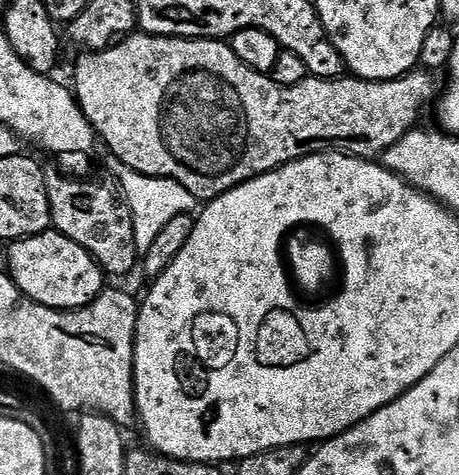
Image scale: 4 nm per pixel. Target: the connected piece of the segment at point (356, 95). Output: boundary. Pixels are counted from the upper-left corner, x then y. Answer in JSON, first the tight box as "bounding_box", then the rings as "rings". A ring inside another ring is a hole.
{"bounding_box":[73,31,435,202],"rings":[[[138,31],[130,34],[120,42],[110,44],[102,52],[85,52],[77,60],[73,68],[73,84],[77,104],[83,110],[83,114],[91,122],[94,132],[97,133],[100,143],[106,144],[113,153],[112,159],[131,166],[139,174],[158,176],[179,182],[199,202],[208,202],[217,196],[222,196],[227,190],[239,186],[256,176],[267,174],[276,168],[282,168],[284,164],[292,160],[301,160],[305,156],[314,156],[316,152],[338,152],[344,156],[358,156],[360,160],[376,161],[403,134],[413,131],[418,127],[421,111],[432,105],[435,100],[435,88],[433,92],[433,80],[428,71],[414,70],[406,76],[400,76],[398,80],[358,80],[356,78],[342,78],[340,80],[319,80],[310,78],[299,82],[290,88],[279,86],[273,80],[272,75],[256,72],[247,66],[247,62],[241,61],[233,49],[232,43],[224,39],[211,40],[208,38],[190,38],[187,36],[150,36],[149,33]]]}

